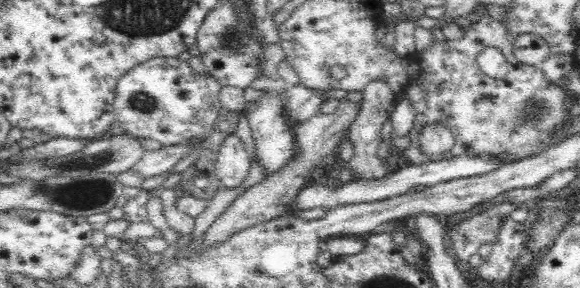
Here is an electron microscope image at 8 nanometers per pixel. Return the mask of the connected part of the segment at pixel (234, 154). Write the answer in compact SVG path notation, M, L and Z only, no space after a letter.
M235 133L228 135L220 145L217 154L214 182L217 185L226 188L236 188L237 186L240 186L252 171L251 161L252 156L246 152L243 142L235 135Z

